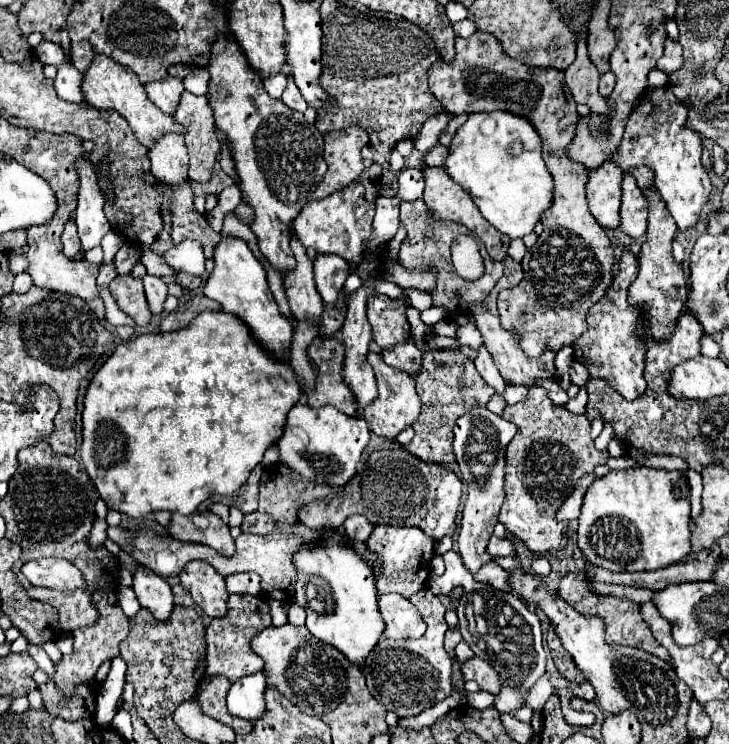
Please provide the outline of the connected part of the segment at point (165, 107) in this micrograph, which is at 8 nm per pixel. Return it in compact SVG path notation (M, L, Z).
M165 76L163 80L157 80L157 82L149 82L145 86L147 90L147 96L149 100L159 108L163 110L165 114L173 116L177 106L179 106L179 98L183 94L183 80L181 78L175 78L175 76Z

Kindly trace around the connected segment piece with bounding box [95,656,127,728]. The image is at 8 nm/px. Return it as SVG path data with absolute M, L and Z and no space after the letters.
M119 656L111 660L111 670L107 674L107 680L101 684L99 694L97 694L95 722L101 728L109 728L111 720L117 712L117 700L119 700L119 696L123 692L123 684L125 684L125 670L127 670L125 660L121 660Z

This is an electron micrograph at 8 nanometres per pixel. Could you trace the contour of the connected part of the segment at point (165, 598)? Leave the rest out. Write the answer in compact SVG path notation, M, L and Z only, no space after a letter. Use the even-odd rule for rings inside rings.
M137 566L133 572L133 590L143 608L151 610L157 620L167 620L173 610L173 592L165 578L149 568Z

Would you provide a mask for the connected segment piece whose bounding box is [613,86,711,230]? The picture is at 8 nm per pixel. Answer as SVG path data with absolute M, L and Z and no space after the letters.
M669 86L651 88L631 112L623 142L613 154L613 162L625 172L637 166L649 166L655 172L655 190L665 200L677 228L687 230L697 224L699 212L711 192L711 182L701 164L701 136L687 126L687 108L677 100Z

